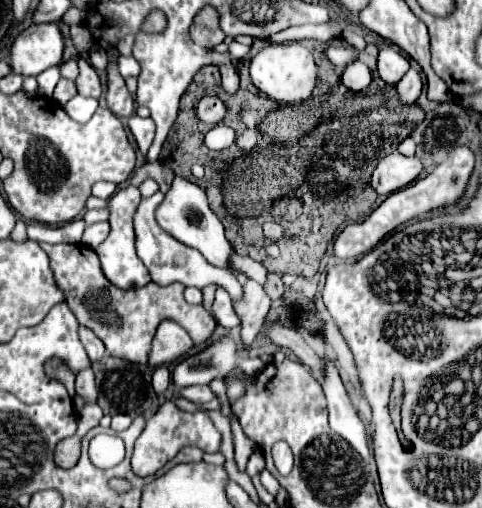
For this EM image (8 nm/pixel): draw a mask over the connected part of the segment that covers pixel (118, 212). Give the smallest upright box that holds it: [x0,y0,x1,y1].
[95,188,151,290]

